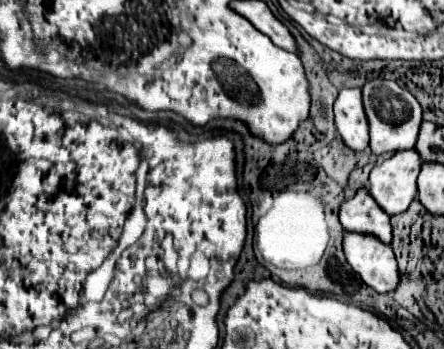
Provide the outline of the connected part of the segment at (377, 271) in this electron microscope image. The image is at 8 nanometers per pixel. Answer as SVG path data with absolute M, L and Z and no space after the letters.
M344 231L342 249L350 267L378 293L390 293L398 287L398 267L392 247L376 235Z

